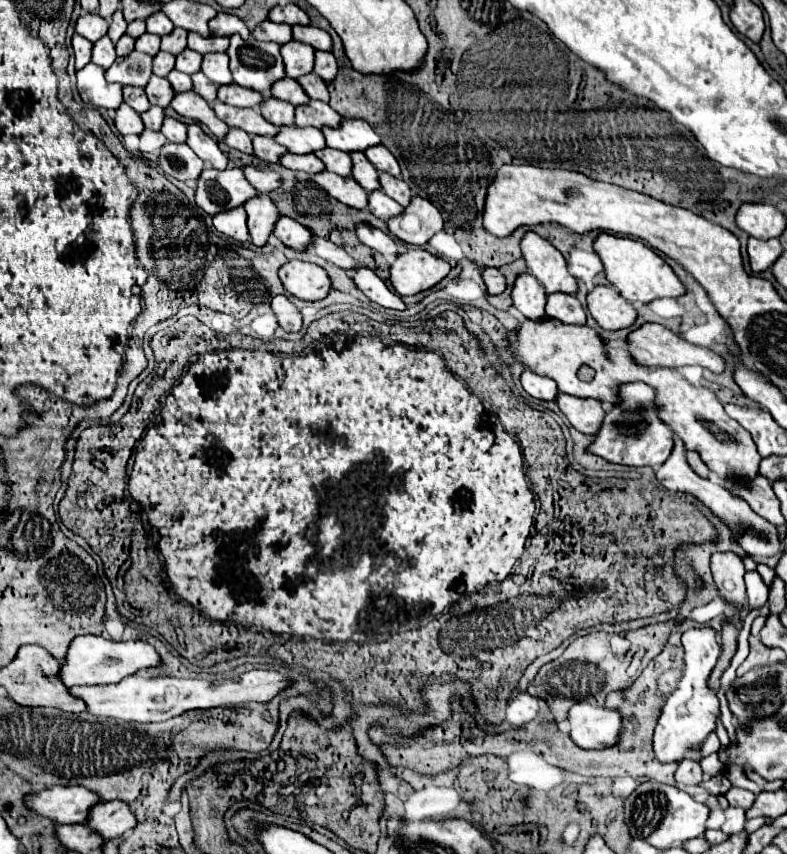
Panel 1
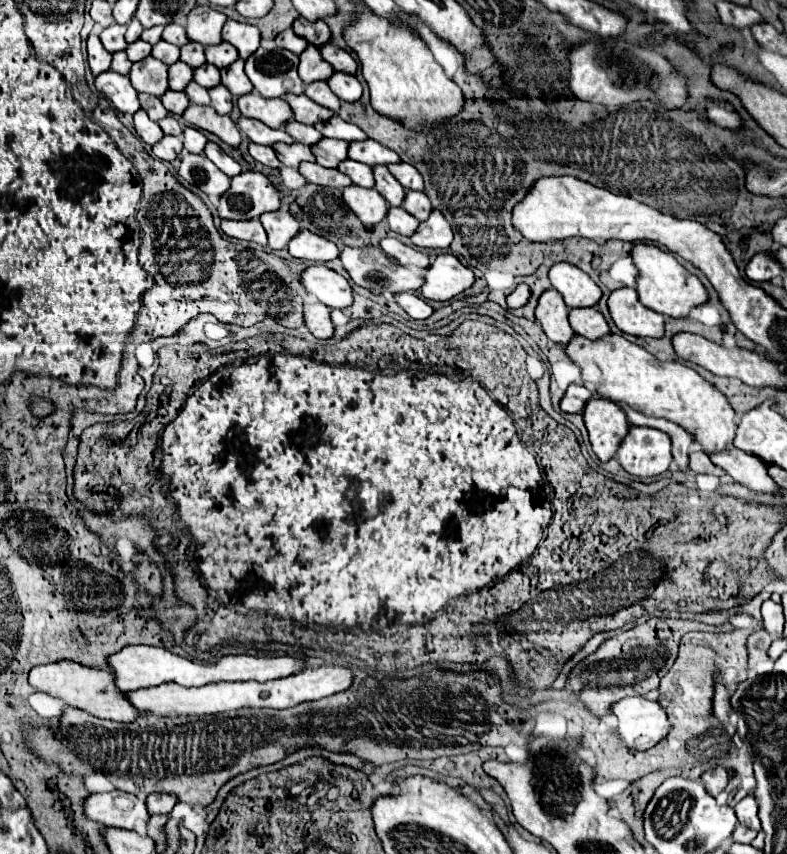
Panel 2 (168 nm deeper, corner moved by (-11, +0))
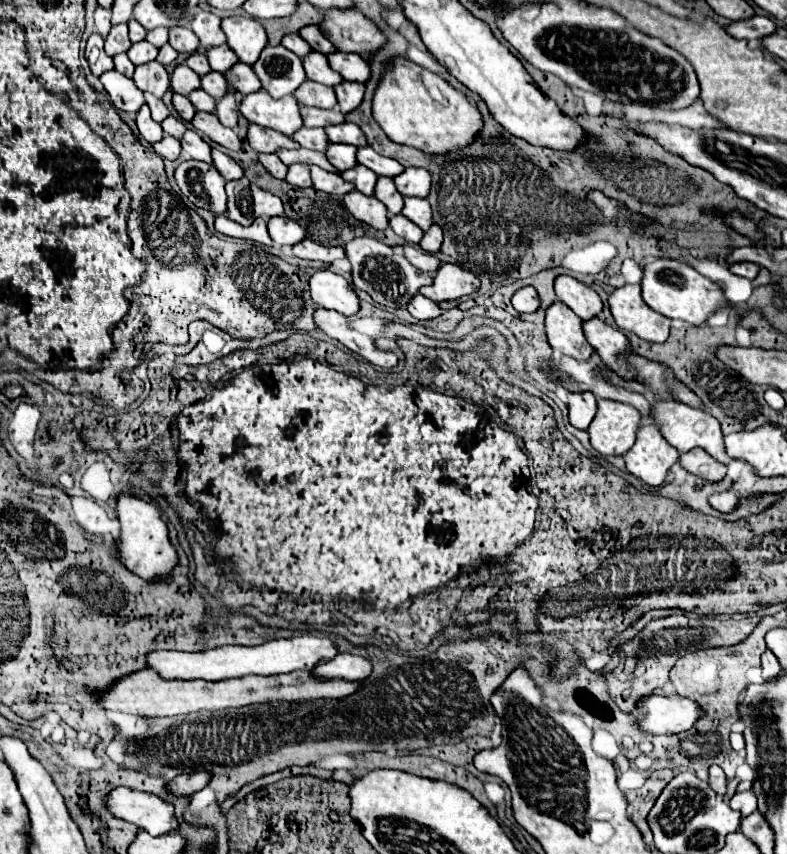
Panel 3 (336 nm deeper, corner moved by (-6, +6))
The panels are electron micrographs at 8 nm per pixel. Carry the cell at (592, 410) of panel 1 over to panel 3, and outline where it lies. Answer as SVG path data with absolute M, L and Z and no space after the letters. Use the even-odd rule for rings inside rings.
M598 400L598 412L588 428L592 446L604 456L624 456L640 428L640 412L628 404Z

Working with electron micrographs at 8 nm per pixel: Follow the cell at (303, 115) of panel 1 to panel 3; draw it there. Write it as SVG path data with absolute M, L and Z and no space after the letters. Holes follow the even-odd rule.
M352 122L338 124L338 126L328 126L326 134L328 134L330 142L336 142L336 144L352 144L352 146L366 146L368 144L364 132Z

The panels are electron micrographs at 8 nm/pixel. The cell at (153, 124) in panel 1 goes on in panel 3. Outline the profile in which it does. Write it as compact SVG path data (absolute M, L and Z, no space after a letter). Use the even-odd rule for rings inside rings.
M168 116L164 122L162 122L162 128L166 134L174 136L174 138L182 138L184 132L186 132L186 124L174 116Z

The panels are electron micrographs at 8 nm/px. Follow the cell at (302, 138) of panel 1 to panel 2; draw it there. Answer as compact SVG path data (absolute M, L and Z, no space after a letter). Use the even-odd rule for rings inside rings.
M323 138L321 142L317 142L317 146L311 146L311 150L313 150L317 164L325 168L337 168L337 164L347 158L347 146L349 146L347 142Z

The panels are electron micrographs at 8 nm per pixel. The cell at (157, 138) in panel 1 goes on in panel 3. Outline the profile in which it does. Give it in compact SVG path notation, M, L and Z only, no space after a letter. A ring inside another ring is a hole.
M164 136L160 142L152 144L152 148L154 148L156 154L160 154L162 158L168 158L168 160L178 160L180 150L182 150L180 140L176 140L172 136Z

